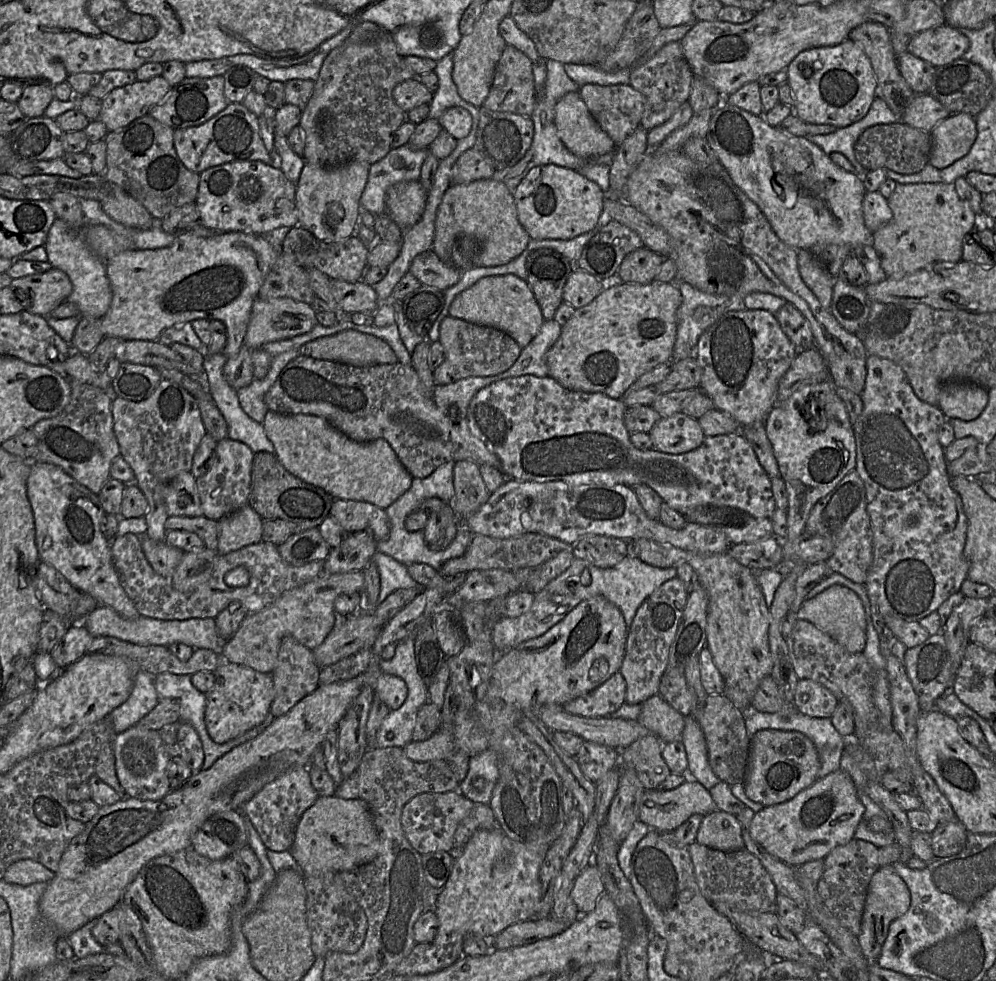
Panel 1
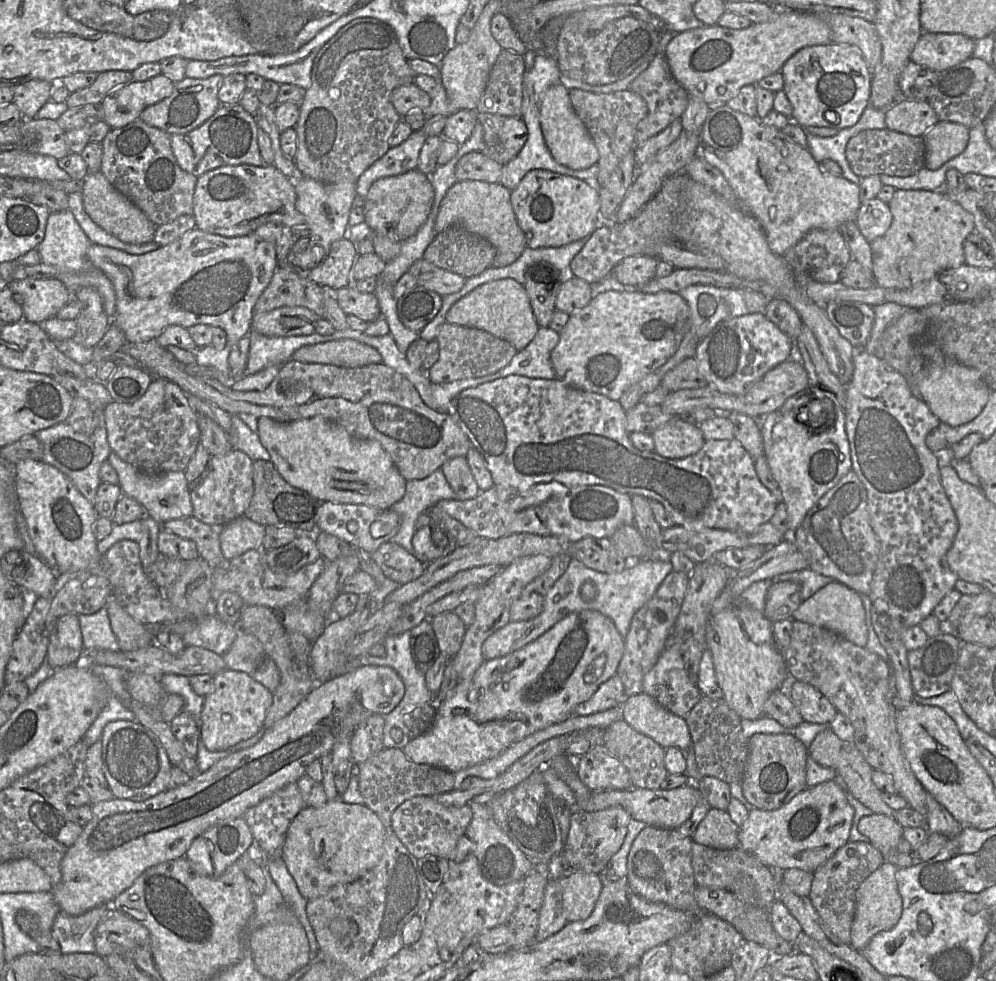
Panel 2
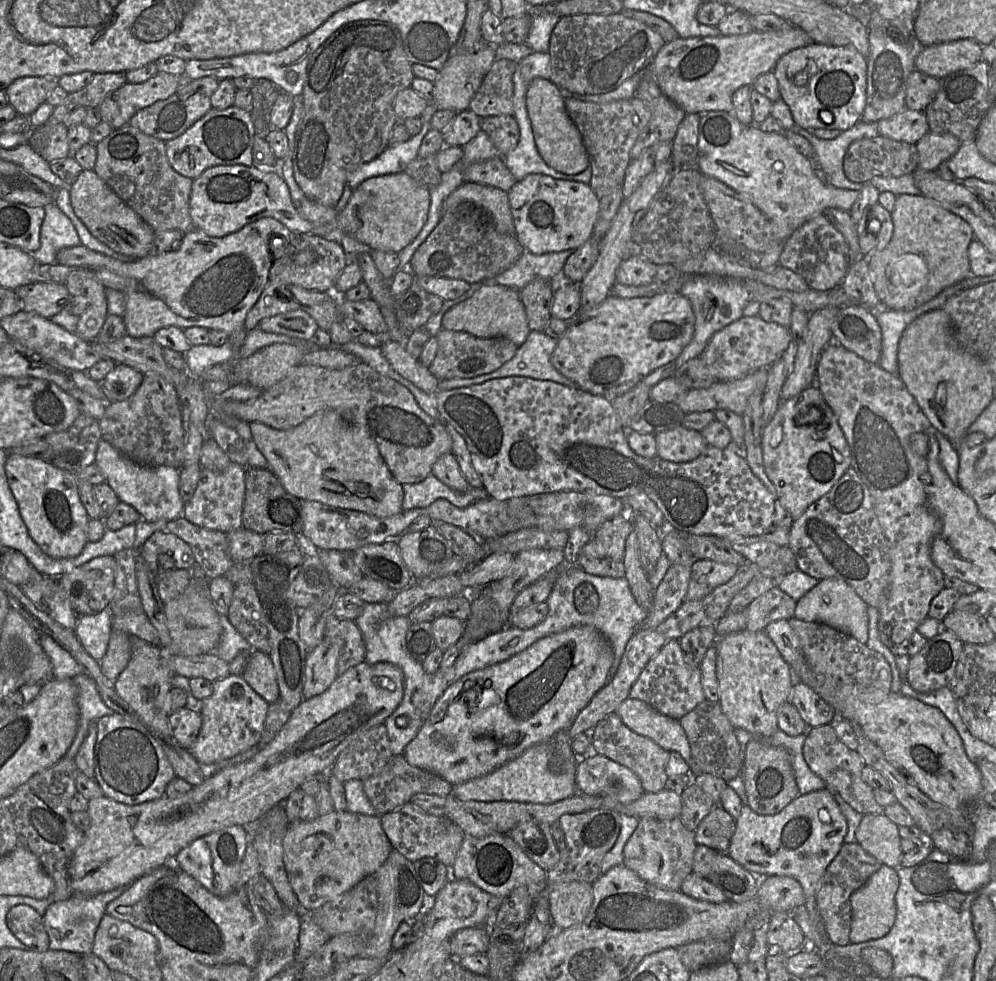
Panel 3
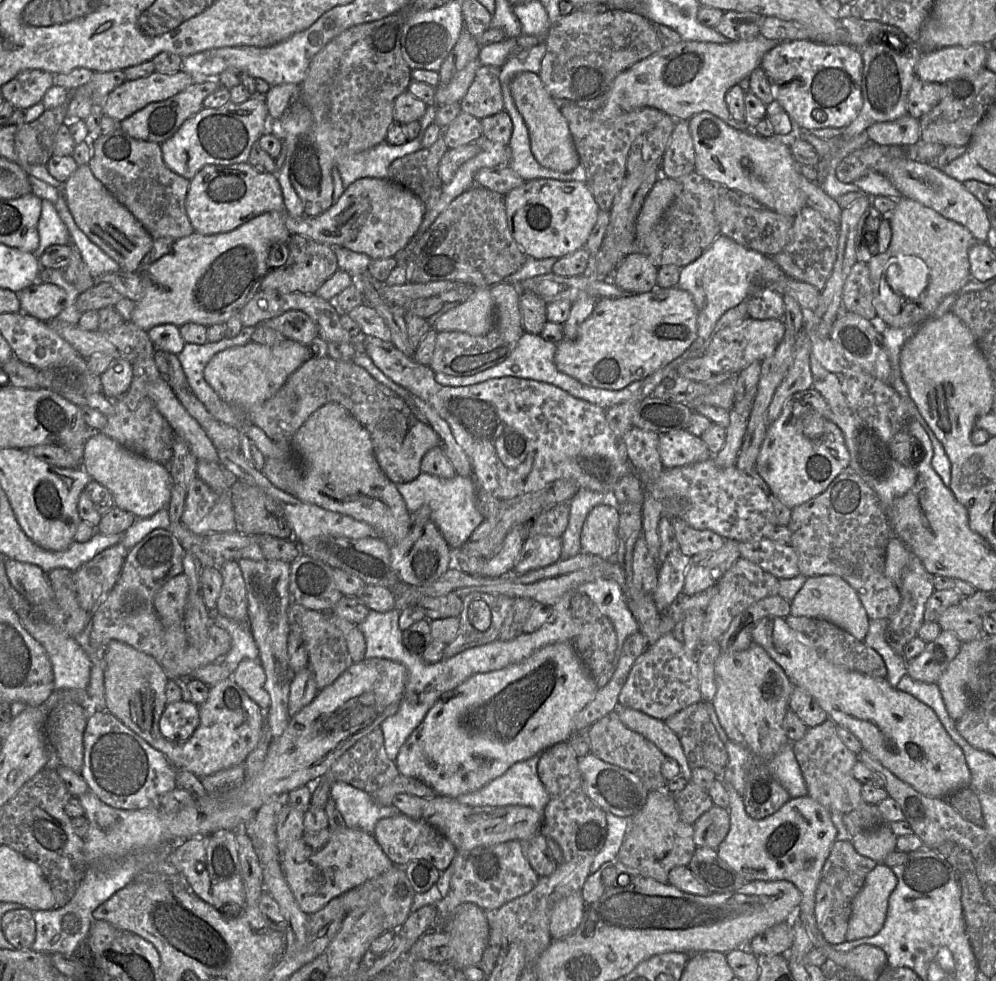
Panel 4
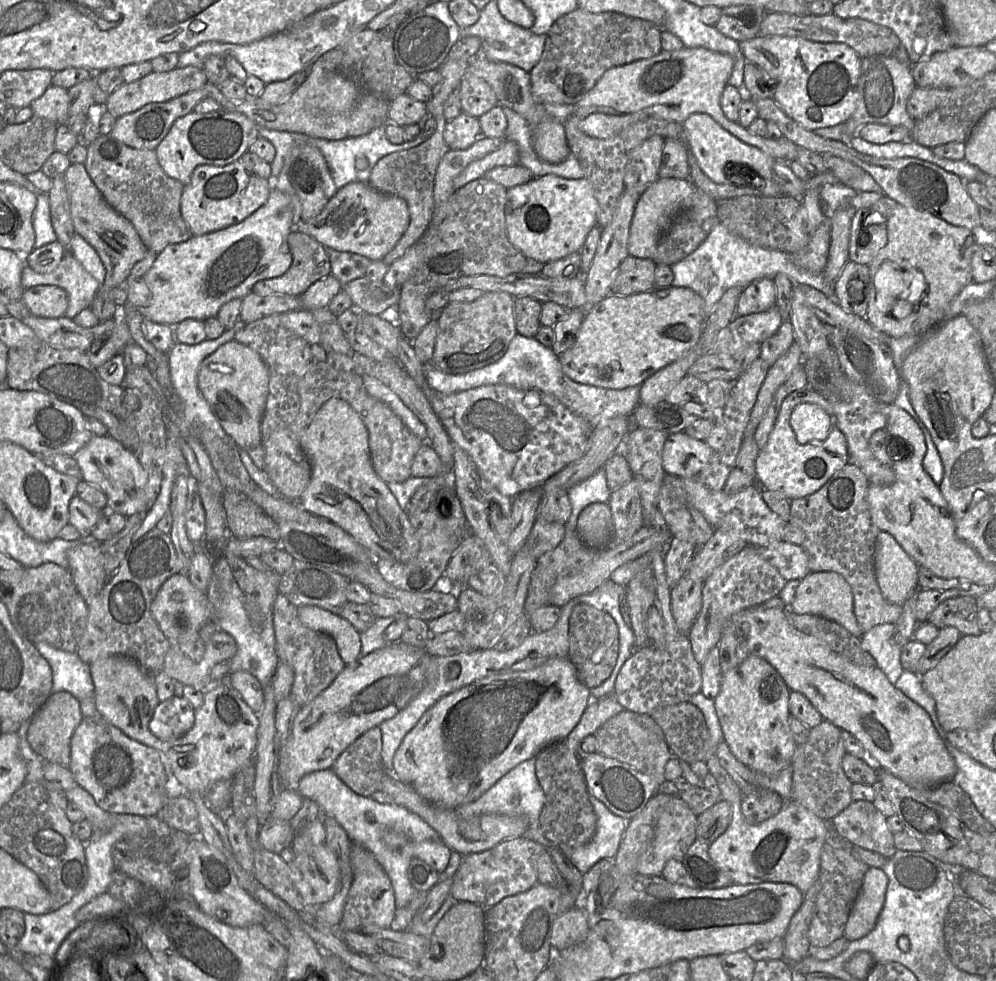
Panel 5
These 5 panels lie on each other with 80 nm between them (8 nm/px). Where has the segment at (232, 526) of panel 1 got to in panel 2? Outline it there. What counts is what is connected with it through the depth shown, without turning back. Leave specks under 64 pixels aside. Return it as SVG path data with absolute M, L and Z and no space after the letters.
M242 515L221 528L220 547L225 559L262 548L265 527Z

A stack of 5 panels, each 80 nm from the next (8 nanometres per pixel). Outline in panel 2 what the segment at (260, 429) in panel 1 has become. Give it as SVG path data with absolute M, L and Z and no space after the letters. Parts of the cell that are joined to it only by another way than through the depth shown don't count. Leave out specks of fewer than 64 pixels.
M231 415L231 423L229 441L232 448L241 450L252 461L270 460L269 452L260 442L257 432L252 431L239 415Z

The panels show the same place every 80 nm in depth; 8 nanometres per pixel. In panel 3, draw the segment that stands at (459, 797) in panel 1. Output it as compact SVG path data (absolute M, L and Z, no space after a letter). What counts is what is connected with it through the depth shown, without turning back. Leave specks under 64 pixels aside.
M407 802L396 810L380 816L381 826L392 849L399 851L405 858L415 862L421 858L434 858L451 868L463 838L463 830L445 816L436 816Z

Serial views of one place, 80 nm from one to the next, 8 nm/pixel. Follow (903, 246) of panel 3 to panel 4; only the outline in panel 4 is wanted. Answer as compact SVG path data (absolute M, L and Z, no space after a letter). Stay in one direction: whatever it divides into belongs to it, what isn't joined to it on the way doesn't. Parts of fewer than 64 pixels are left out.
M905 197L896 200L889 220L889 247L867 263L877 320L881 325L896 328L919 326L931 318L947 295L971 279L968 252L974 237L961 224Z

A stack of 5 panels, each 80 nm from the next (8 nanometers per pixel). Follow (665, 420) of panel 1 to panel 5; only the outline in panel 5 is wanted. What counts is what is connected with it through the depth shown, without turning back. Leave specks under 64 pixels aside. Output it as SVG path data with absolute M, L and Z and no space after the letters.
M678 432L668 435L662 450L662 467L669 476L680 478L693 477L698 475L709 463L714 450L705 441L694 439L685 432Z

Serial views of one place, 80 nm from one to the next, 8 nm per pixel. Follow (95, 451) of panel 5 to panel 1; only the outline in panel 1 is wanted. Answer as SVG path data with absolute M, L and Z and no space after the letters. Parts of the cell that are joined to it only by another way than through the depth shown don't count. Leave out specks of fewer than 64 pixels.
M183 472L167 484L164 501L169 517L203 516L196 480L190 472Z

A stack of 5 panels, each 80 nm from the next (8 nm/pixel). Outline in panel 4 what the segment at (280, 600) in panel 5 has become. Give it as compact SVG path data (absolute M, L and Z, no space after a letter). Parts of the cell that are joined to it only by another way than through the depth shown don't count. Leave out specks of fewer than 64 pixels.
M298 604L289 608L289 623L301 627L302 638L308 655L307 668L314 674L319 691L331 685L352 664L343 633L330 619L330 612L307 610Z

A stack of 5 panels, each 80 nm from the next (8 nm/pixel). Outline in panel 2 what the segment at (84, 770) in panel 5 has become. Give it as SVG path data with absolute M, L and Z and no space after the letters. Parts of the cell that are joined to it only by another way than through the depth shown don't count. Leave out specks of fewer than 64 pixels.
M117 720L104 727L100 741L103 772L115 798L142 802L167 790L172 765L151 730L137 721Z

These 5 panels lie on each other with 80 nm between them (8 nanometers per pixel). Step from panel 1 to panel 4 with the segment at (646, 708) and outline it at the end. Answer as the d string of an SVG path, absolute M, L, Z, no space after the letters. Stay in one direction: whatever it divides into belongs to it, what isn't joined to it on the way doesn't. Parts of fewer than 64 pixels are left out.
M618 706L616 711L626 727L651 741L665 756L675 759L680 766L680 775L687 782L691 781L691 769L688 766L681 743L663 720L629 707Z

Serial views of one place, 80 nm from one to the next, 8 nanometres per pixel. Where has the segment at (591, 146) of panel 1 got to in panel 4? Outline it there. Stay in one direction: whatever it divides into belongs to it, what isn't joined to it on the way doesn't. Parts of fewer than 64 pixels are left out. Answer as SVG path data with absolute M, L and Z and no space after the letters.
M532 72L517 74L511 81L510 92L528 128L531 151L537 162L545 168L562 173L575 169L580 159L568 122L539 75Z

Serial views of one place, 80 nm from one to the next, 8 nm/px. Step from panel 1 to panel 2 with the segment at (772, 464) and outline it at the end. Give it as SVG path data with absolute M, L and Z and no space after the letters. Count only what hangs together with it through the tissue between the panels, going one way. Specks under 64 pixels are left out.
M715 412L727 417L737 439L747 452L754 458L764 454L763 438L761 434L762 417L752 417L738 412Z

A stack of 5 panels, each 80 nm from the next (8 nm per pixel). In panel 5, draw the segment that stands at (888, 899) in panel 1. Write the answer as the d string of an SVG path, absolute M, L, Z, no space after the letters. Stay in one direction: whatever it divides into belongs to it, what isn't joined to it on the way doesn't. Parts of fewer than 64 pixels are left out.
M871 867L865 873L845 926L844 937L849 941L865 937L874 929L885 904L888 882L882 868Z

